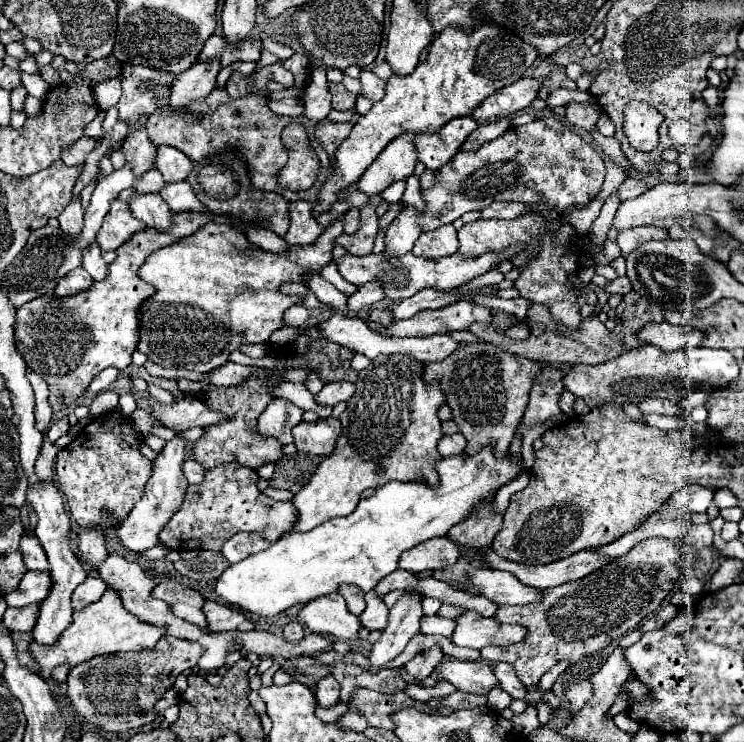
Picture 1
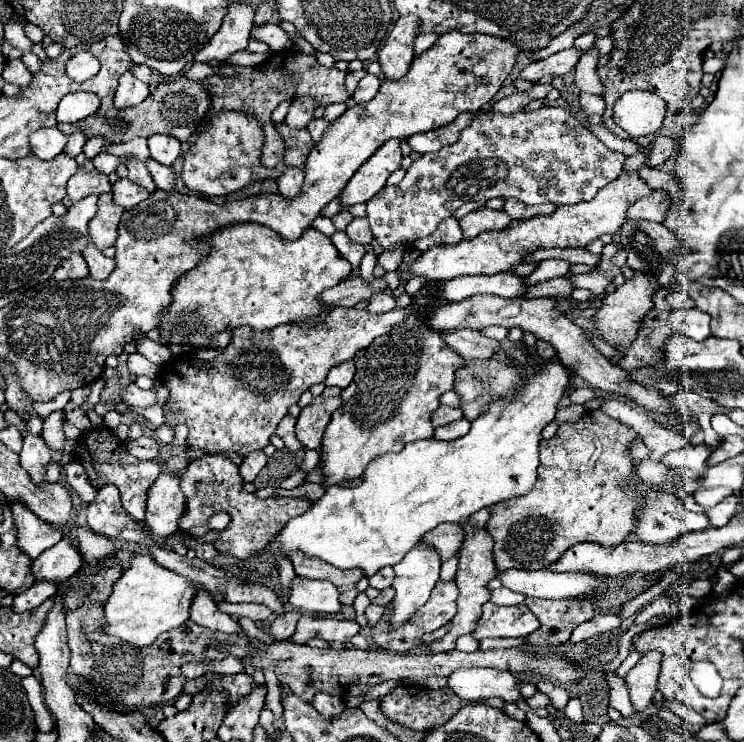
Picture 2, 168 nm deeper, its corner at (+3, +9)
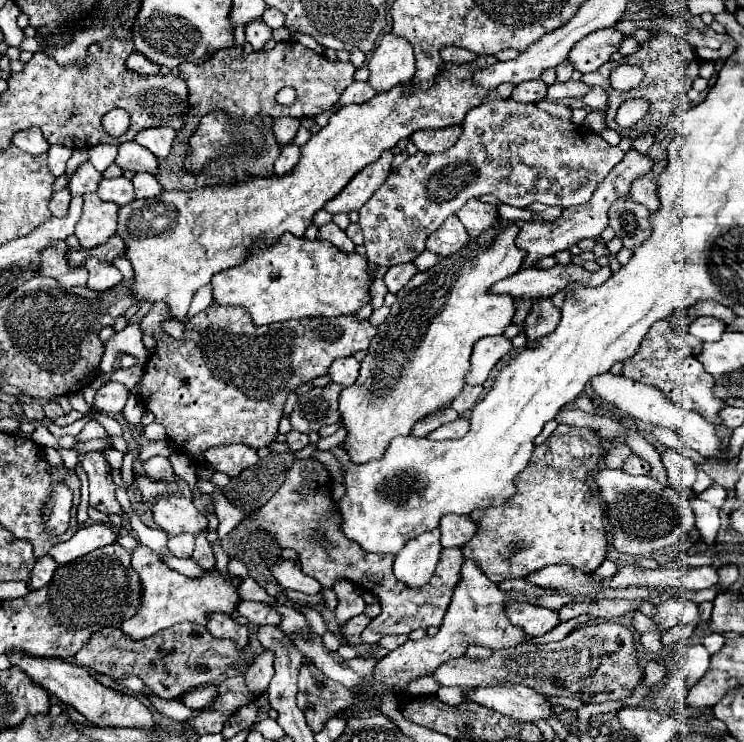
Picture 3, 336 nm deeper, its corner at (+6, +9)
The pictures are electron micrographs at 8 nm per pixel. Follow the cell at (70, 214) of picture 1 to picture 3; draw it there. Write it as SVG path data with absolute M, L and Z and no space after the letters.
M81 163L79 169L73 173L71 181L69 181L69 189L71 189L71 195L85 195L89 191L97 191L97 185L101 181L101 173L89 163Z

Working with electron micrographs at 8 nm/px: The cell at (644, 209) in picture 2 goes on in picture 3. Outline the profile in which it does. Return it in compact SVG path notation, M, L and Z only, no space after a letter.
M657 161L653 169L641 177L637 177L631 185L629 197L641 205L645 205L649 211L659 209L659 197L657 197L657 177L665 169L665 161Z

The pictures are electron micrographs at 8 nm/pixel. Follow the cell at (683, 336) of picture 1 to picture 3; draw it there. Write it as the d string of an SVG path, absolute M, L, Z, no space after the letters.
M699 317L691 323L691 335L697 335L703 341L719 341L727 325L717 317Z

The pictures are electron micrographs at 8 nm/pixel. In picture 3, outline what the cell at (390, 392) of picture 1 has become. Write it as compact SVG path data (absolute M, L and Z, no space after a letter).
M495 221L495 223L493 223L493 229L495 229L495 227L499 229L499 233L497 233L497 237L491 241L489 247L471 251L471 241L473 241L473 239L469 239L469 243L467 243L465 247L461 247L455 255L441 257L439 263L433 265L431 269L419 271L419 273L397 293L397 301L393 303L389 317L383 321L383 325L379 325L377 335L371 339L371 347L367 349L367 357L365 357L363 363L361 363L359 379L357 379L351 387L345 387L345 389L341 391L341 395L339 395L341 425L347 427L347 431L349 431L349 435L347 435L347 439L345 439L345 443L343 443L341 447L349 453L349 459L351 459L353 463L367 463L367 461L373 461L373 459L383 457L383 453L385 453L385 449L387 449L387 445L389 445L389 441L391 441L393 437L397 437L397 435L409 435L411 429L413 429L413 425L415 425L419 419L423 419L423 417L429 415L429 413L435 413L443 403L453 401L453 399L459 395L459 391L463 389L463 385L465 385L465 383L463 383L463 377L465 377L465 373L469 371L469 357L471 357L473 345L475 345L481 337L501 335L501 333L505 331L505 327L511 323L511 319L513 319L513 315L515 315L515 299L509 297L509 295L495 295L495 293L491 293L491 287L493 287L493 283L497 283L497 281L501 281L501 279L505 279L505 277L517 273L517 271L521 269L521 263L523 263L523 259L525 259L527 253L523 253L523 251L515 245L515 237L517 237L517 233L519 233L519 227L517 227L515 223Z

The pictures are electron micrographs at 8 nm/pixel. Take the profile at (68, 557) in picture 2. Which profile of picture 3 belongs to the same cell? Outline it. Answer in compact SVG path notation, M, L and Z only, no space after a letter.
M91 523L81 527L69 541L53 545L49 553L51 557L55 557L55 561L59 561L59 565L67 565L77 557L113 543L117 543L117 533L111 527L103 523Z

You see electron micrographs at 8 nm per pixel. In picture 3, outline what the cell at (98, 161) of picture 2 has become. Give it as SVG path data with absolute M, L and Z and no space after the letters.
M135 141L119 145L119 155L117 155L115 163L125 171L137 171L137 173L139 171L145 171L145 173L157 171L155 155Z

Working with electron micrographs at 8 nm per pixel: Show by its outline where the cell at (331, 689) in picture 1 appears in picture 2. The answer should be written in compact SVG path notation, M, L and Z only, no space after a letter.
M316 693L312 705L314 705L324 717L340 715L340 713L346 709L344 701L342 701L340 697L336 697L336 695L330 695L330 693Z

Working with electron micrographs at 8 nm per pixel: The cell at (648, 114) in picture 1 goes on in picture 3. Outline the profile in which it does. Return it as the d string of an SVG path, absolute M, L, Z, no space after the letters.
M631 99L631 101L625 101L619 111L617 111L617 123L621 127L633 127L637 121L641 121L645 115L649 113L649 105L647 101L643 99Z

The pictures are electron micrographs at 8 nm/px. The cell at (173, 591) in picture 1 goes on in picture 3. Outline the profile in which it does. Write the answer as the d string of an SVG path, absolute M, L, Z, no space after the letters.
M223 613L211 615L211 619L207 623L207 631L213 637L217 637L217 639L231 639L231 641L235 641L235 645L239 649L247 649L249 647L247 627L235 623L229 615L223 615Z

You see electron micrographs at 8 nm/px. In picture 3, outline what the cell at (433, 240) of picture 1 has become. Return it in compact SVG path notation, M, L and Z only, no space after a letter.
M451 215L447 217L447 221L443 221L443 225L431 233L431 237L427 239L427 249L441 255L441 257L447 257L447 255L453 255L455 251L459 251L459 247L463 247L467 243L469 235L463 227L463 223L459 221L457 215Z

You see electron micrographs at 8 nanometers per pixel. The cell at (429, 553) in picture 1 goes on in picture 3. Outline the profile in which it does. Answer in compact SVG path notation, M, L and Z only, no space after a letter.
M447 515L439 529L443 547L463 547L477 533L477 523L469 515Z

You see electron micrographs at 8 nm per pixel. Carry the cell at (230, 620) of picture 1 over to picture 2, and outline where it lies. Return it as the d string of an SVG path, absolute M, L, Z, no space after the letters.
M218 601L216 603L220 611L228 615L240 615L240 617L250 617L252 621L264 621L272 615L272 611L266 605L258 603L228 603L228 601Z

